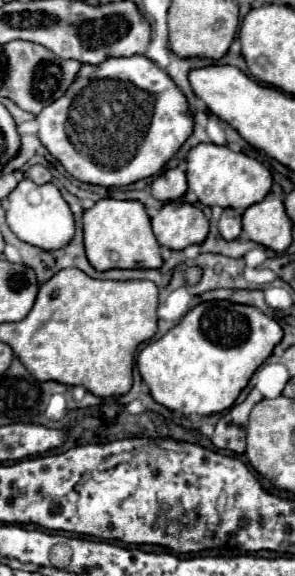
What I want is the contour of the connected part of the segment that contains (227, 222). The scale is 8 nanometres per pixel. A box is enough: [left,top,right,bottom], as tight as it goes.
[219,209,243,241]

